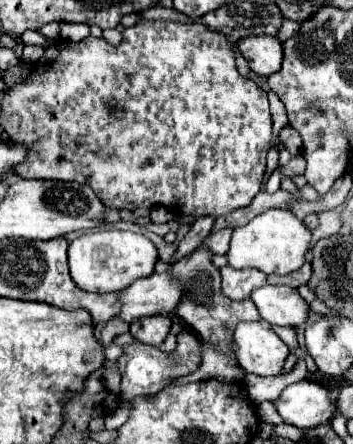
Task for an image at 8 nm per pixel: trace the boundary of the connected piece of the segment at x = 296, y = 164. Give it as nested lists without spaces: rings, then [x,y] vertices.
[[[297,155],[291,159],[291,161],[284,167],[279,166],[276,170],[279,170],[283,175],[291,177],[295,175],[303,175],[306,168],[306,160],[302,155]]]

